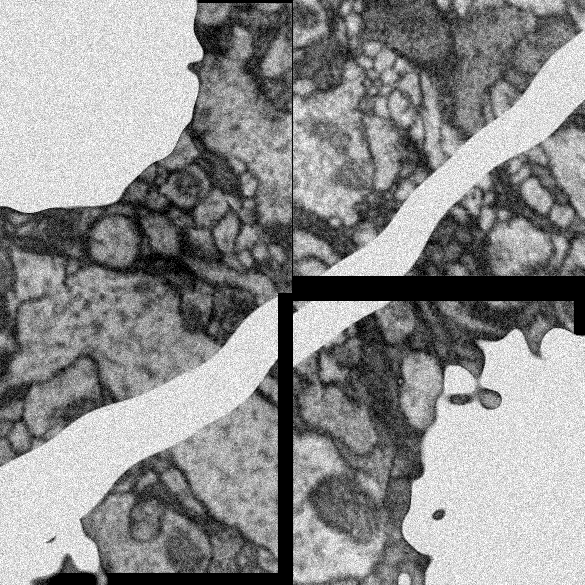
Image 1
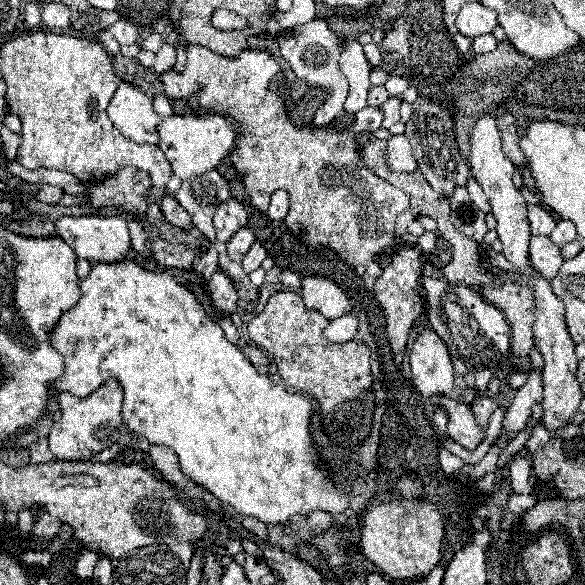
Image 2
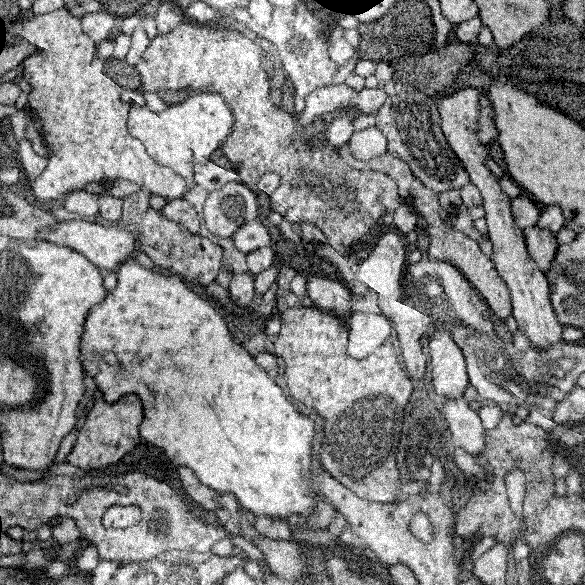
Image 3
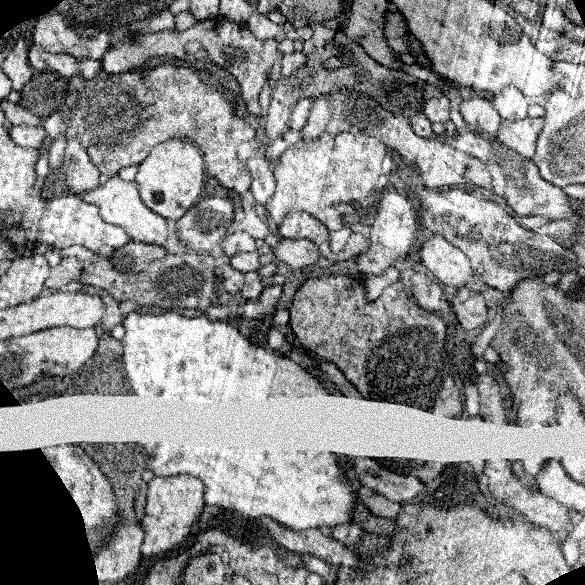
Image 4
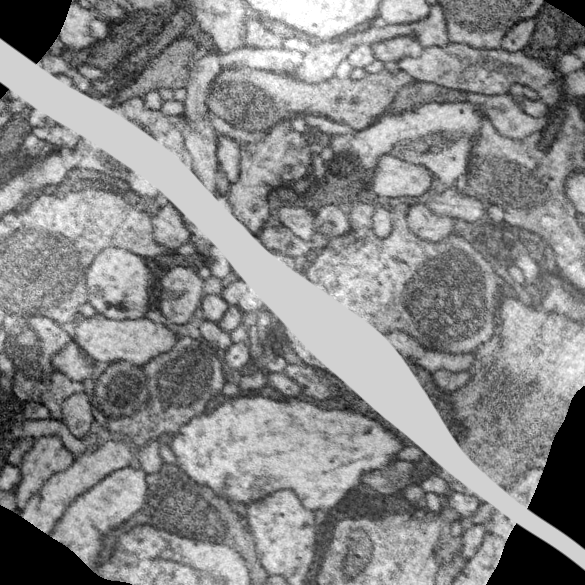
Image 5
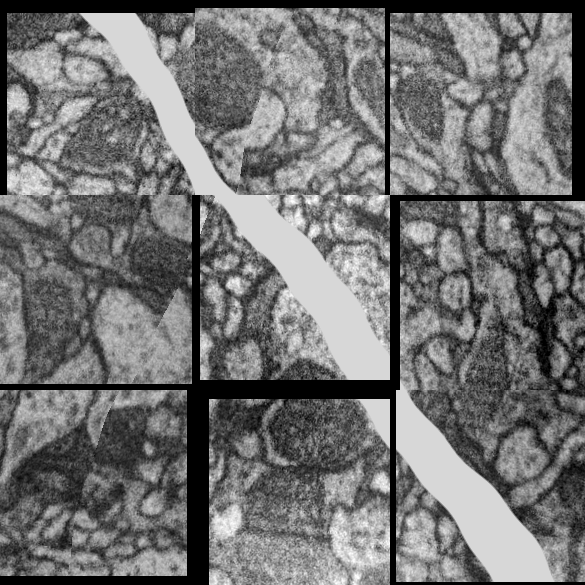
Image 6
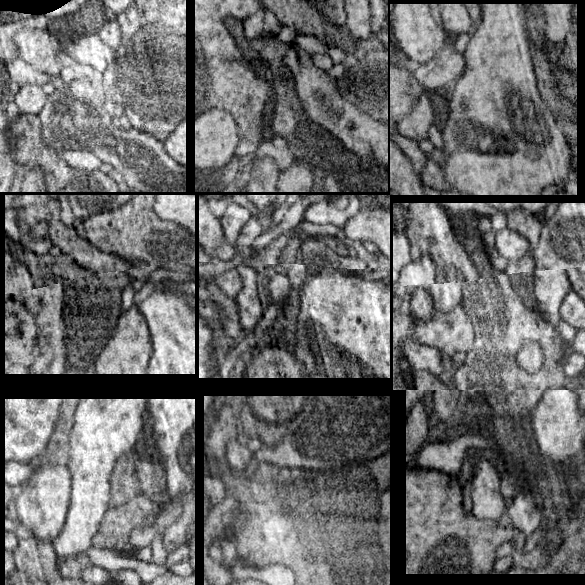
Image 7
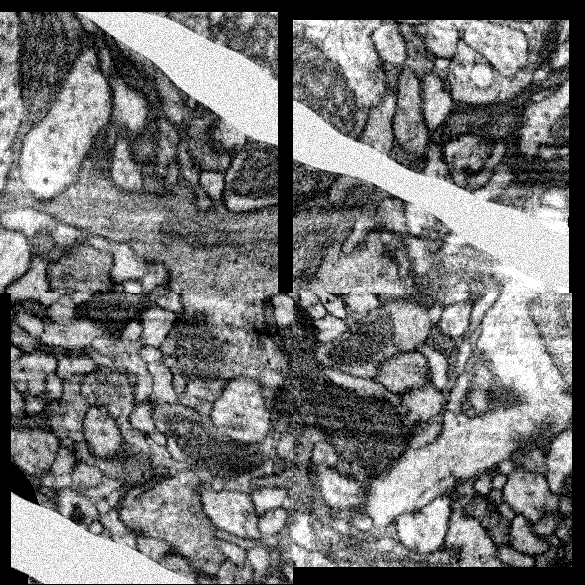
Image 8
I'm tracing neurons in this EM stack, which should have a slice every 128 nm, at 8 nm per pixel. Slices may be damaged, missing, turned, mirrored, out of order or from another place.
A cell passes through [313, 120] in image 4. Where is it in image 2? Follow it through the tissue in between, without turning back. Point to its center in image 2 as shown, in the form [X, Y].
[400, 158]

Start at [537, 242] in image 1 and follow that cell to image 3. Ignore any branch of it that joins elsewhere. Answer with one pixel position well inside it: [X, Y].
[543, 245]

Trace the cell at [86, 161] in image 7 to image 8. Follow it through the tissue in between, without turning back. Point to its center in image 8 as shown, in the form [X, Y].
[142, 420]

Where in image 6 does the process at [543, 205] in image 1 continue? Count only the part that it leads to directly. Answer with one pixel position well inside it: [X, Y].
[558, 261]

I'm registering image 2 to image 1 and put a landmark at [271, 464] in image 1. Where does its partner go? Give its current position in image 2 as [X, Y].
[260, 440]

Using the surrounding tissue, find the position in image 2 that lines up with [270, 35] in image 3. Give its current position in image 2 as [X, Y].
[286, 46]

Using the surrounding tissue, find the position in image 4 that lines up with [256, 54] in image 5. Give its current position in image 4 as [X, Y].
[365, 43]

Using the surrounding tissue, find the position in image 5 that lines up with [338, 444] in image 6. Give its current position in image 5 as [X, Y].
[465, 296]

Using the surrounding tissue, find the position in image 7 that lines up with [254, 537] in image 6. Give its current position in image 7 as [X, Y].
[306, 543]

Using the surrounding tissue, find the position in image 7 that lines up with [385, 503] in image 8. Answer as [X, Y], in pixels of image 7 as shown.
[385, 221]

